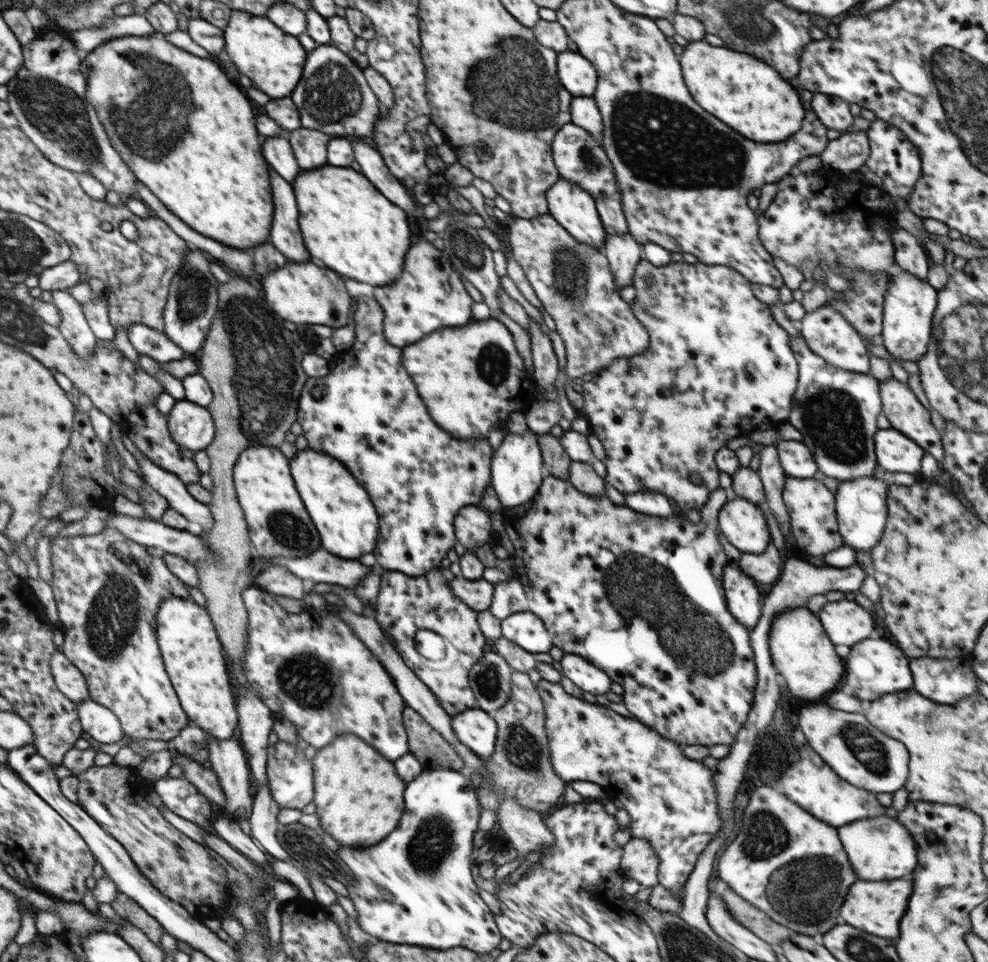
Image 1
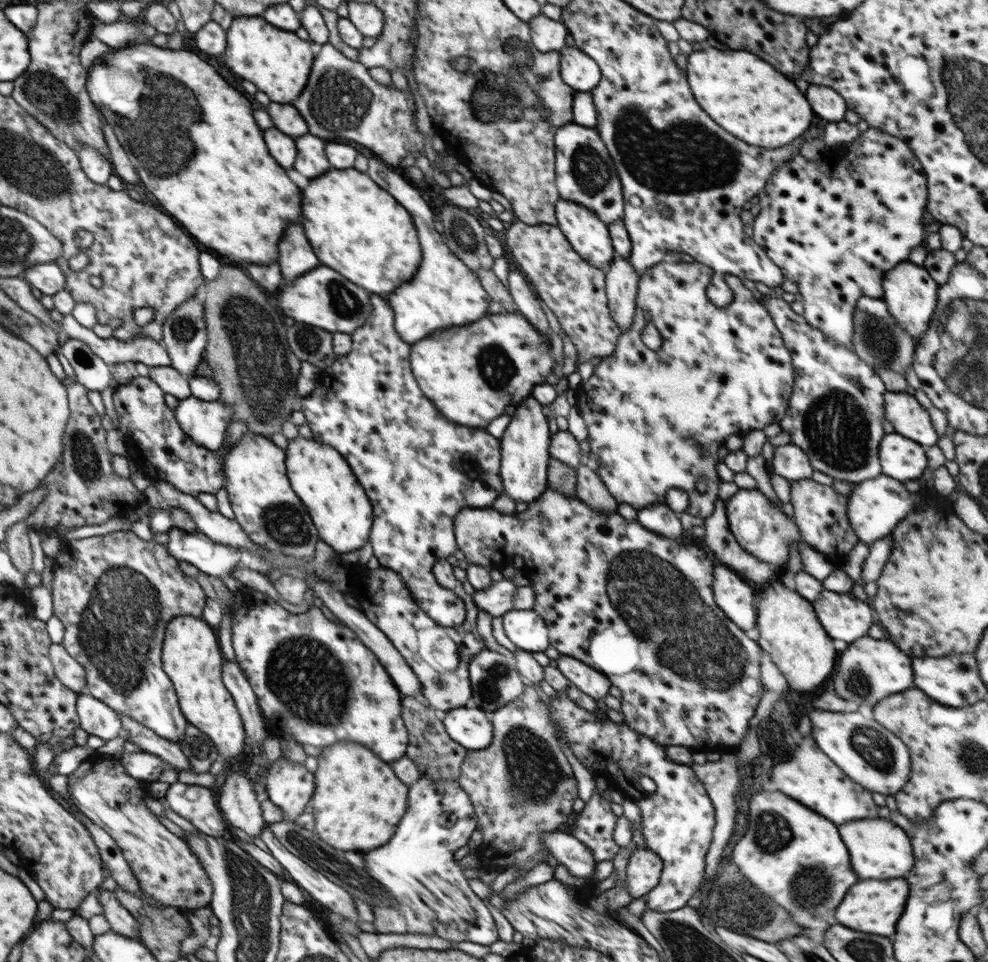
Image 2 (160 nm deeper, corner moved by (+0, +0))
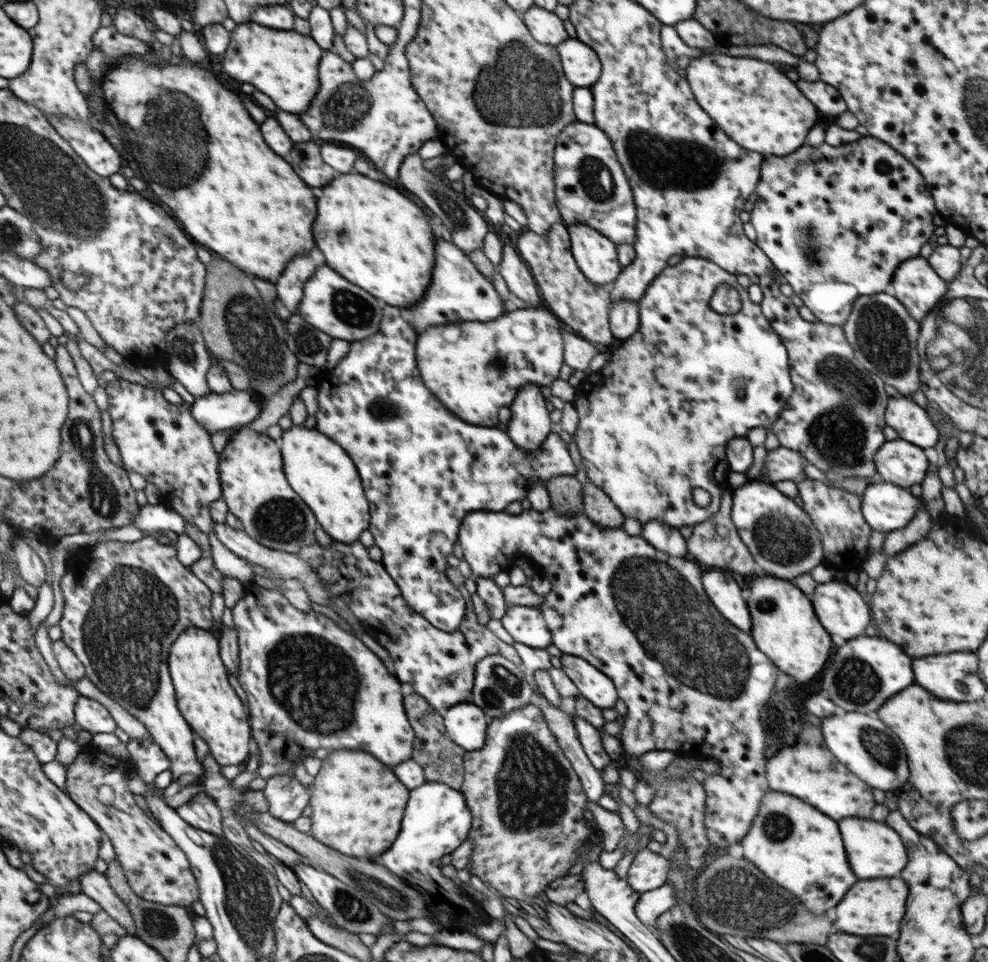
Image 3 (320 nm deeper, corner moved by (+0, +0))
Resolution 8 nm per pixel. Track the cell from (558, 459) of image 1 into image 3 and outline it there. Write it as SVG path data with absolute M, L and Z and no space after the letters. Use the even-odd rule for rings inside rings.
M575 475L553 476L546 482L551 508L564 516L583 512L583 485Z

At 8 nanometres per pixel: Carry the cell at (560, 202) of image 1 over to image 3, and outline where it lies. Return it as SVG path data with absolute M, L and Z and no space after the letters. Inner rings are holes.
M569 224L566 228L571 238L571 253L584 276L600 287L614 284L622 270L617 246L587 224Z

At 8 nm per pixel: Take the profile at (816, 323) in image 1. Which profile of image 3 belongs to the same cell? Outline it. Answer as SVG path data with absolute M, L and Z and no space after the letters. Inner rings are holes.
M871 135L862 136L854 142L837 147L824 143L817 147L802 146L796 152L792 152L790 156L784 156L784 158L770 156L762 162L760 180L757 182L755 191L758 194L758 199L751 211L750 221L756 230L755 243L766 253L773 266L780 271L781 278L790 284L792 290L794 290L793 294L804 301L804 306L812 311L818 322L822 324L844 326L846 320L850 317L854 301L862 296L889 291L892 277L900 264L905 260L918 257L921 247L928 242L933 242L936 237L934 230L937 226L932 222L932 218L934 218L937 208L928 183L910 160L894 150L889 144Z

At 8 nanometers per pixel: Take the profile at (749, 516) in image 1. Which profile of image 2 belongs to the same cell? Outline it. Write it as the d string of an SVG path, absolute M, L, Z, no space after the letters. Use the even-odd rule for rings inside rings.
M757 488L754 490L739 489L726 502L727 531L731 532L738 544L755 556L760 562L774 564L777 569L788 562L788 546L793 544L798 548L801 532L793 518L788 517L782 508L770 501Z

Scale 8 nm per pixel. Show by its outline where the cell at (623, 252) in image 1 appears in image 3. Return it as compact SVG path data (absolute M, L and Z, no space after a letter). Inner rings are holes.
M614 301L609 309L609 324L612 337L622 342L636 333L639 326L639 304L632 301Z

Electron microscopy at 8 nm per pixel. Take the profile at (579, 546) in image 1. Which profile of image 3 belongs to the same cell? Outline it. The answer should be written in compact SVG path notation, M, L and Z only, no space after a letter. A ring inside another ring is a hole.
M528 506L518 515L511 515L505 511L472 511L463 519L458 540L461 542L464 558L472 568L475 578L490 578L507 569L506 558L508 556L526 555L534 564L539 573L552 583L552 590L545 595L545 601L538 605L542 611L548 630L552 633L554 646L563 654L580 657L587 660L592 666L603 672L615 684L620 700L626 703L628 709L624 717L621 730L621 744L624 753L628 756L639 756L651 750L673 750L683 757L702 760L714 760L721 764L720 776L709 776L702 782L706 791L706 816L704 816L706 837L710 845L717 847L720 853L728 851L729 847L738 844L744 839L751 827L751 822L756 819L760 809L762 798L770 791L766 781L766 735L761 721L761 710L774 690L774 682L780 674L778 667L754 644L752 636L744 634L742 630L734 628L720 612L712 606L708 600L704 588L702 588L702 572L705 568L691 557L678 558L670 556L661 550L656 550L642 536L630 536L622 528L601 528L592 522L584 512L578 512L576 516L564 516L549 508L544 512L538 512Z

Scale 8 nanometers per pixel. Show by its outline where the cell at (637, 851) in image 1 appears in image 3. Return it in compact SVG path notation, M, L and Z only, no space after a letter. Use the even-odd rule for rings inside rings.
M648 848L637 851L634 860L627 869L625 881L632 890L642 894L660 888L668 880L671 863Z

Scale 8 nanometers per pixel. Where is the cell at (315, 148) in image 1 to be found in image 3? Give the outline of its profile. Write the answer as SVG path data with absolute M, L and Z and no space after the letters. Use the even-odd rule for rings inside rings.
M304 142L304 144L296 144L292 148L292 152L288 156L284 156L288 160L288 164L292 164L294 172L308 184L308 186L316 186L322 188L326 184L330 184L330 180L334 180L338 176L338 172L334 168L330 168L328 164L322 162L320 156L320 148L314 142Z

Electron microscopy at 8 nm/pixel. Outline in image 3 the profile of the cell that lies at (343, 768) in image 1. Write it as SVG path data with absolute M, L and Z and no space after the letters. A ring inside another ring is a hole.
M338 750L330 754L321 766L322 770L314 777L310 790L311 836L341 854L358 859L372 859L372 856L378 856L388 850L400 832L400 822L404 818L404 808L408 802L408 788L394 776L388 766L384 766L380 760L366 752Z

